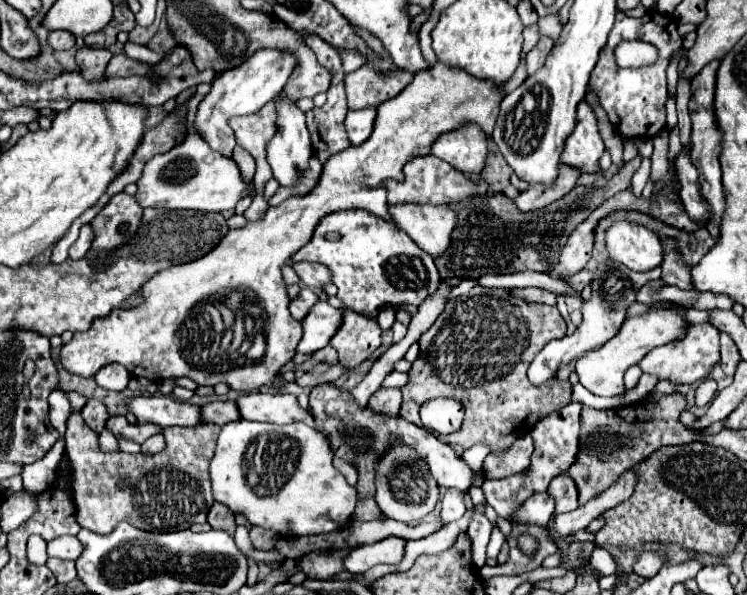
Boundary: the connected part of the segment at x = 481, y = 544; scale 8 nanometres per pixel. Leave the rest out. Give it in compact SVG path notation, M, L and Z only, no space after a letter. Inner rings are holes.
M464 493L464 503L466 503L466 509L472 511L472 519L468 525L468 535L472 539L472 559L476 561L476 567L482 569L486 565L486 545L494 525L488 521L484 513L474 513L474 503L470 501L468 493Z

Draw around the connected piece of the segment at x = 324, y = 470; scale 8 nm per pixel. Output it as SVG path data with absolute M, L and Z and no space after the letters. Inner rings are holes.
M246 419L226 423L220 431L216 453L210 461L210 479L212 493L218 503L226 505L234 515L244 515L250 525L270 529L280 537L336 531L344 525L346 519L352 519L350 515L356 507L356 489L350 487L344 475L332 465L332 449L328 439L304 423L290 423L280 427Z

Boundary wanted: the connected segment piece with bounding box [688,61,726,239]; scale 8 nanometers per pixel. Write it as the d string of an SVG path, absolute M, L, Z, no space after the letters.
M712 61L708 63L700 75L696 75L696 79L692 79L690 91L692 91L692 99L688 103L690 109L690 117L692 117L692 149L690 149L690 159L692 163L696 163L696 169L700 173L700 183L702 183L702 193L710 203L712 209L712 221L708 223L708 231L712 233L712 237L718 237L718 225L722 221L722 213L726 209L726 201L722 197L722 171L720 171L720 153L722 153L722 131L716 125L716 113L714 113L714 89L716 89L716 71L718 71L720 61Z

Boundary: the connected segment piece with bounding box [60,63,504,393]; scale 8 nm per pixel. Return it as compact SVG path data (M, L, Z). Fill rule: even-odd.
M436 63L430 71L416 73L412 83L400 95L378 105L374 131L362 145L350 145L348 149L332 155L332 159L324 163L322 175L310 193L302 197L290 197L278 207L268 207L262 219L250 221L246 223L246 227L230 229L228 235L214 247L214 251L210 251L202 259L168 267L156 273L142 287L146 299L140 307L116 309L108 317L94 321L86 333L74 333L72 341L68 341L60 351L62 367L80 377L94 377L100 367L120 363L128 369L132 377L146 377L150 381L188 377L198 385L210 387L214 387L216 383L226 383L232 391L238 393L252 393L262 387L280 389L280 381L276 375L280 373L282 365L286 365L296 355L296 345L302 339L302 323L292 319L288 311L290 299L286 293L286 283L282 279L282 267L288 265L292 255L312 239L312 233L320 219L334 211L366 209L394 223L392 217L388 217L386 213L386 179L404 181L402 167L414 157L430 155L436 139L448 131L460 129L468 123L476 123L486 135L492 135L502 97L504 91L494 81L472 77L466 71L450 67L446 63ZM226 307L232 309L234 315L240 319L224 323L222 309ZM258 335L264 337L266 353L262 361L246 363L246 353Z

